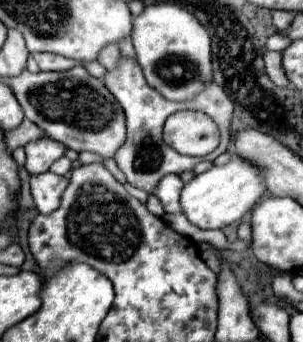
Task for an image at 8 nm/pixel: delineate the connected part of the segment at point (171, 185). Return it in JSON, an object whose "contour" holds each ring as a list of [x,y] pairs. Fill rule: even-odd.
{"contour":[[[167,175],[163,177],[163,181],[159,181],[155,195],[161,199],[167,213],[181,213],[181,189],[183,181],[177,175]]]}

